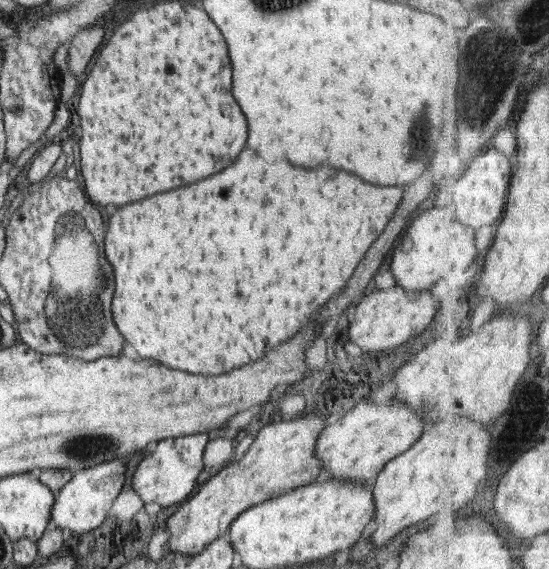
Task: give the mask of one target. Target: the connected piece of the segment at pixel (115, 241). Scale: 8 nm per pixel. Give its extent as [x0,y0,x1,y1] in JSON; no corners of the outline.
[105,149,403,375]

